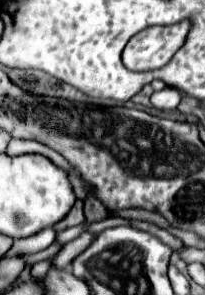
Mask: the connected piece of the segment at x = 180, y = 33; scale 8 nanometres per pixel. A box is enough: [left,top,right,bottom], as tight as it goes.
[123,21,189,71]

